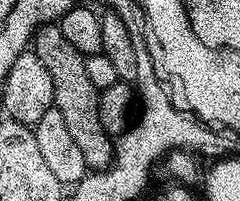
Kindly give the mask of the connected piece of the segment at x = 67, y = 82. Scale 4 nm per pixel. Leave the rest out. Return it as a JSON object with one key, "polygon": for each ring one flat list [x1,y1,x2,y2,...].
{"polygon":[[48,23,39,27,32,37,31,50,36,52,38,61,46,65,46,73,50,73,50,81,54,84,54,106,62,113,66,125,70,128,70,137,74,137,74,145,82,153,82,161,86,161,89,169,103,171,111,167,114,158,113,136,102,129,102,121,98,121,98,97,94,81,86,73,86,56,78,53,70,41,66,41,62,29,56,23]]}

